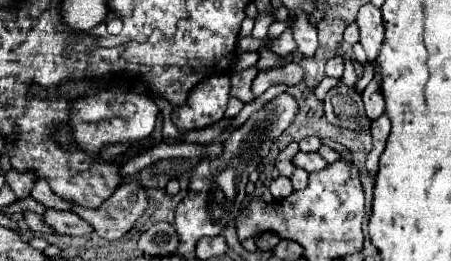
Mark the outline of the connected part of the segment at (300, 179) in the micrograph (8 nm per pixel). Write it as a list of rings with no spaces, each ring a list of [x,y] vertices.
[[[294,170],[294,174],[290,176],[290,182],[294,186],[294,190],[304,190],[308,184],[308,172],[306,170]]]

